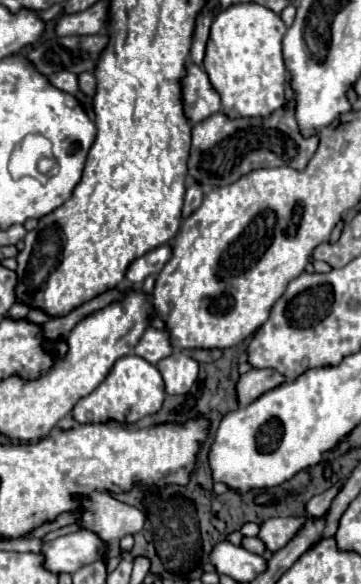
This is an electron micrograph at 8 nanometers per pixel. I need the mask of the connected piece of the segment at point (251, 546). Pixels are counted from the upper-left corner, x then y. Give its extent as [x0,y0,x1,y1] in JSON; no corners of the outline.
[241,537,265,555]

